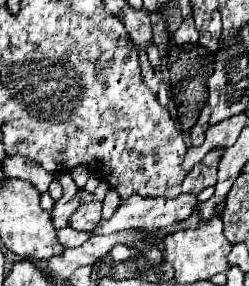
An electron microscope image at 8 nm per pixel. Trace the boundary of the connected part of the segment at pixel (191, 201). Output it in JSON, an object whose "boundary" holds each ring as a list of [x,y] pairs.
{"boundary":[[[138,194],[124,200],[112,218],[102,220],[92,234],[114,234],[120,230],[150,232],[186,220],[196,206],[194,194],[178,198],[140,198]]]}

